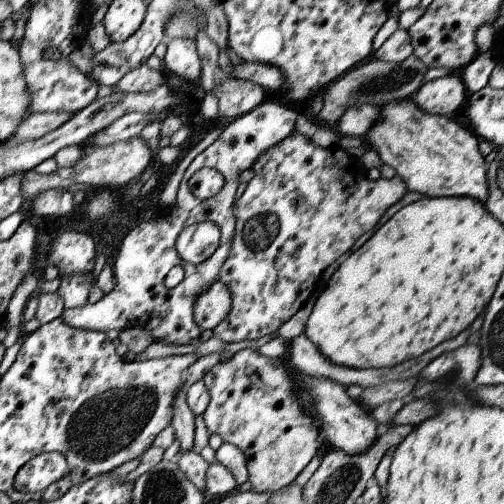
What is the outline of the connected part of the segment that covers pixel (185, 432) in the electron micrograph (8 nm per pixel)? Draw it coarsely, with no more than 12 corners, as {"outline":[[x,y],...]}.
{"outline":[[186,389],[172,404],[172,428],[179,442],[178,454],[192,452],[194,416]]}

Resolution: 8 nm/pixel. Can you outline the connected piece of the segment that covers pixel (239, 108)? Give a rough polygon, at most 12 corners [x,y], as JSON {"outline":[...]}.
{"outline":[[200,30],[200,84],[218,98],[218,115],[238,118],[265,99],[260,84],[226,76],[218,45]]}

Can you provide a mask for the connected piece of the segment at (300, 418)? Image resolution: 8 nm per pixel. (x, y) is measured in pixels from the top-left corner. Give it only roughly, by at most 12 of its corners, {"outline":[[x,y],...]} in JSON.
{"outline":[[245,348],[204,375],[210,434],[243,450],[250,491],[321,454],[285,358]]}

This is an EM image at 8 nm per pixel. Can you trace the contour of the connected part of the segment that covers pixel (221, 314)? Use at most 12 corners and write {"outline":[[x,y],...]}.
{"outline":[[220,279],[194,306],[200,330],[214,330],[232,310],[232,296]]}

